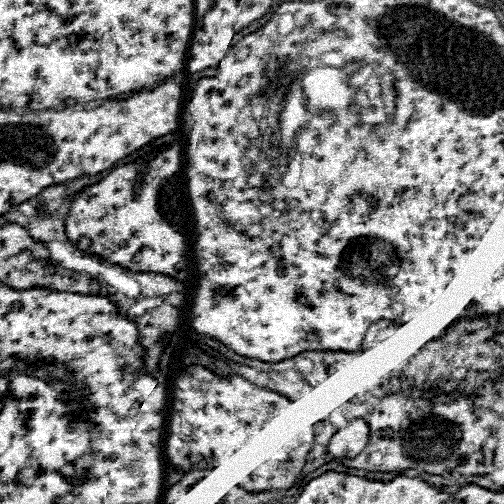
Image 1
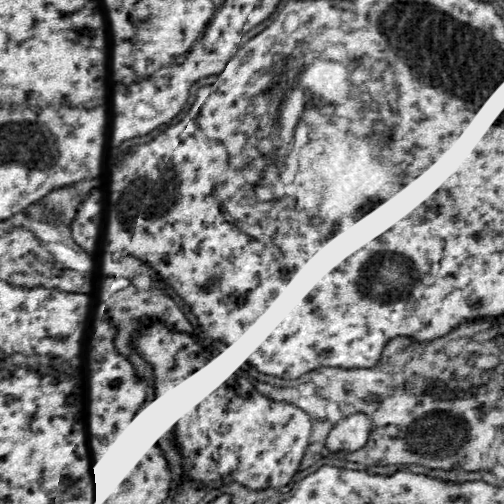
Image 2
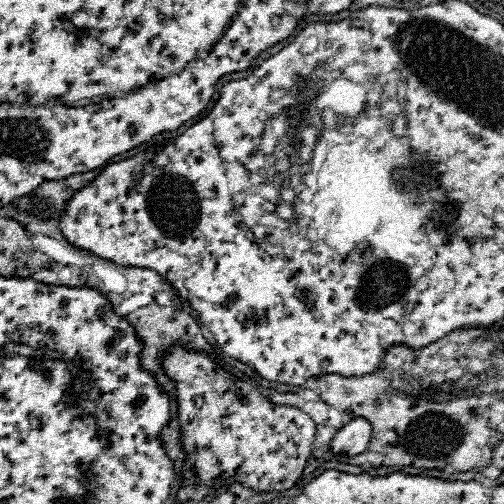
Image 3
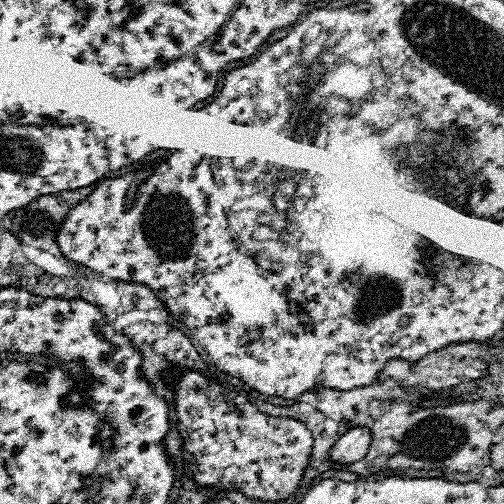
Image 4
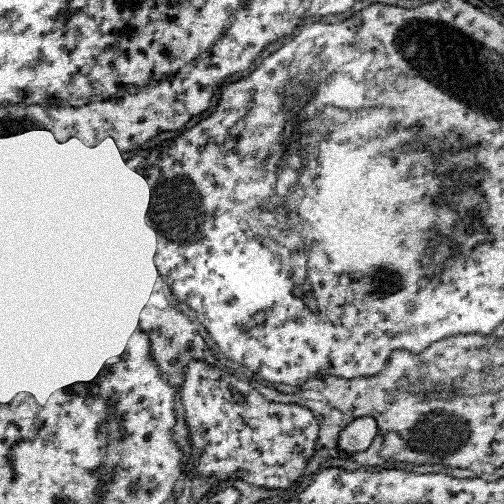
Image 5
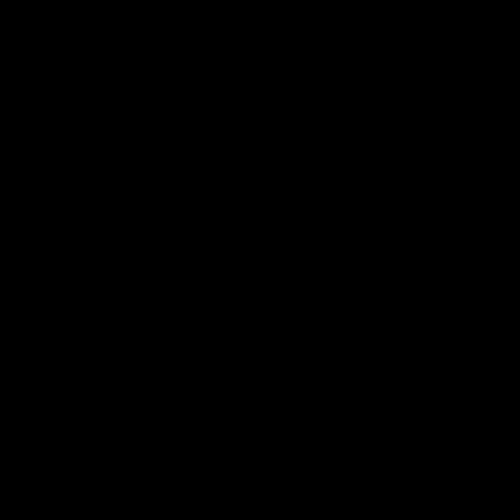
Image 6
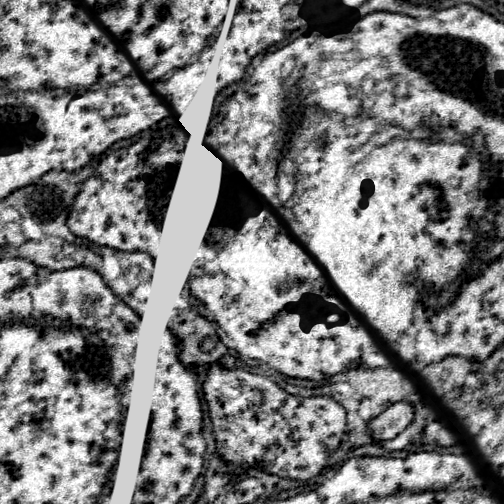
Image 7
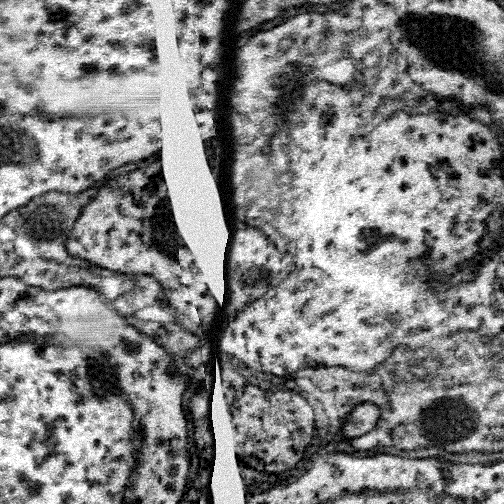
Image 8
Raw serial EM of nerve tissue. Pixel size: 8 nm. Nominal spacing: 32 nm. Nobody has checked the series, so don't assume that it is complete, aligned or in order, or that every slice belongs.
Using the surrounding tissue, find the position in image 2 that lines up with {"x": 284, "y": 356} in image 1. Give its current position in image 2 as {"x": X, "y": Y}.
{"x": 300, "y": 371}

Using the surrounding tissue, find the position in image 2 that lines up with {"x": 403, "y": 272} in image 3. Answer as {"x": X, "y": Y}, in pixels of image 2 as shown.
{"x": 408, "y": 267}

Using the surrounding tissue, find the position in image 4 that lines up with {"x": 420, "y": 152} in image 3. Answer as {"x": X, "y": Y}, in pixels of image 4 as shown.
{"x": 426, "y": 136}

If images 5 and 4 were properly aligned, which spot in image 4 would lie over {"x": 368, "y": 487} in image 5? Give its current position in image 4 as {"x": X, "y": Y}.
{"x": 365, "y": 495}

